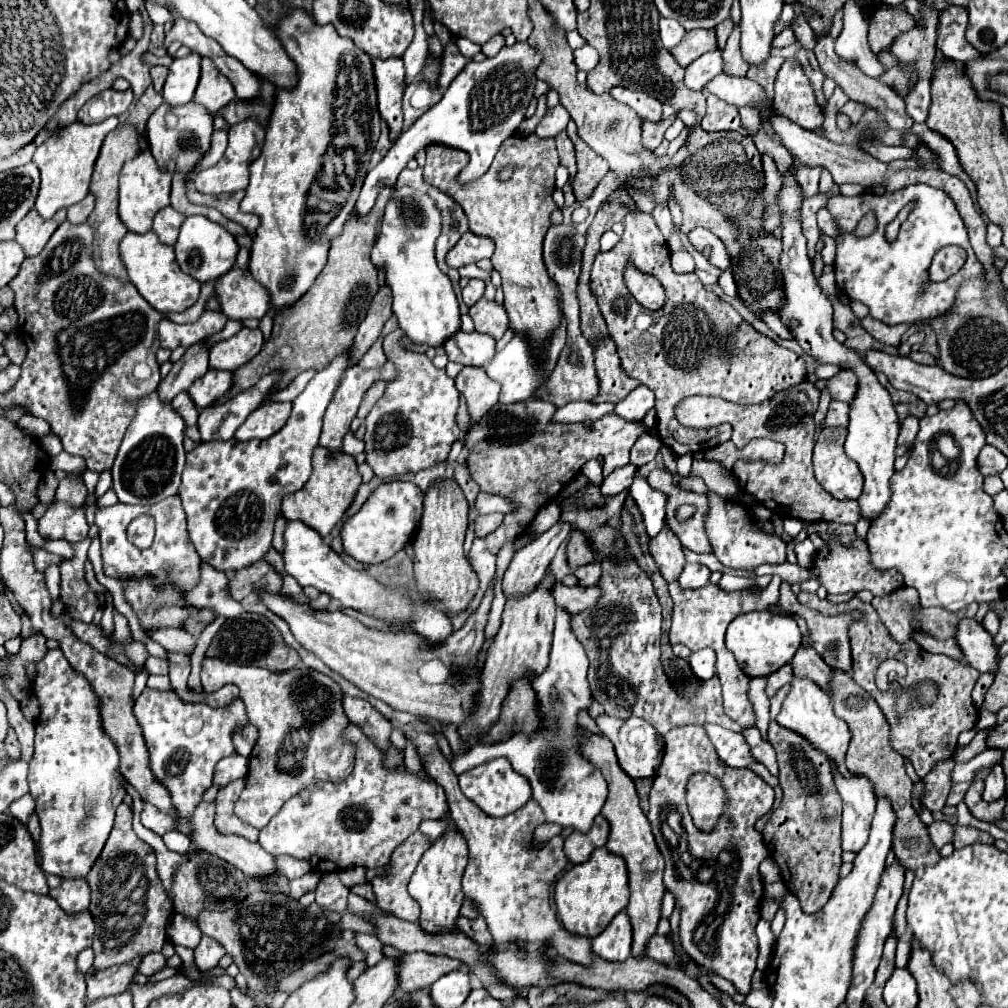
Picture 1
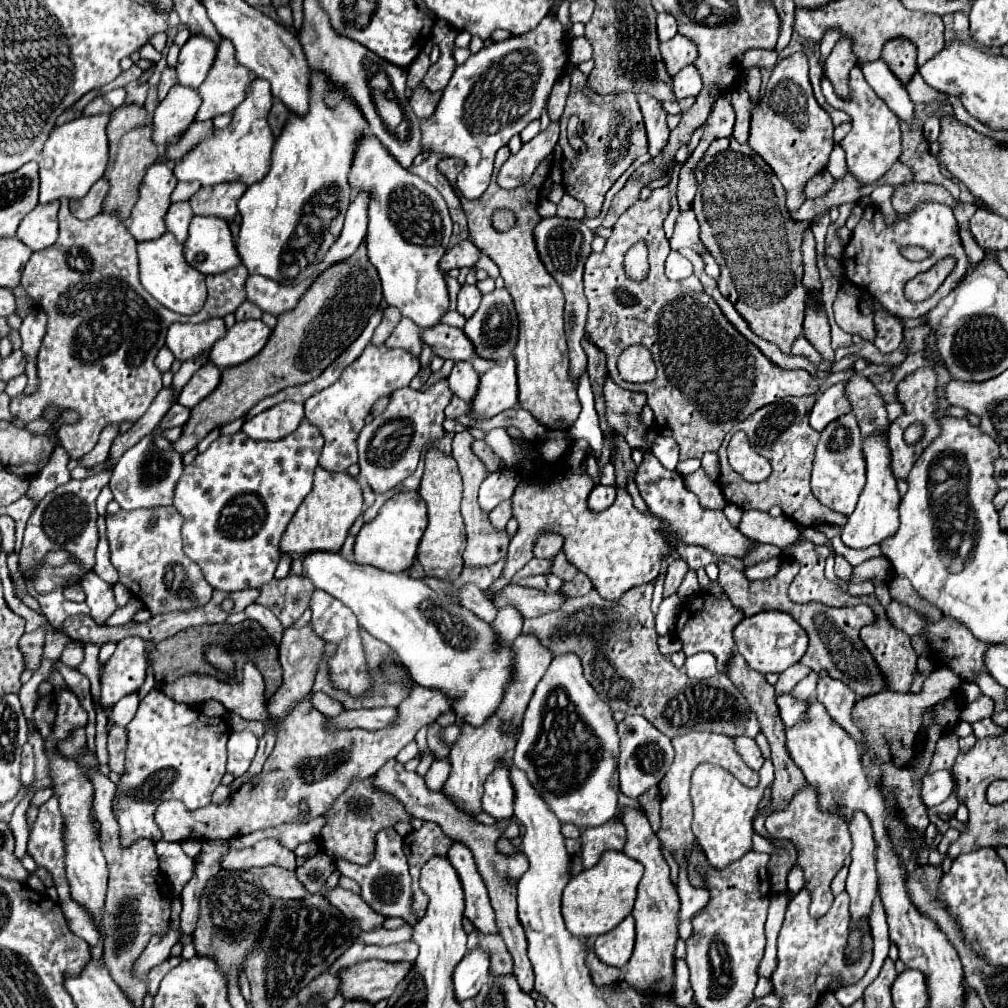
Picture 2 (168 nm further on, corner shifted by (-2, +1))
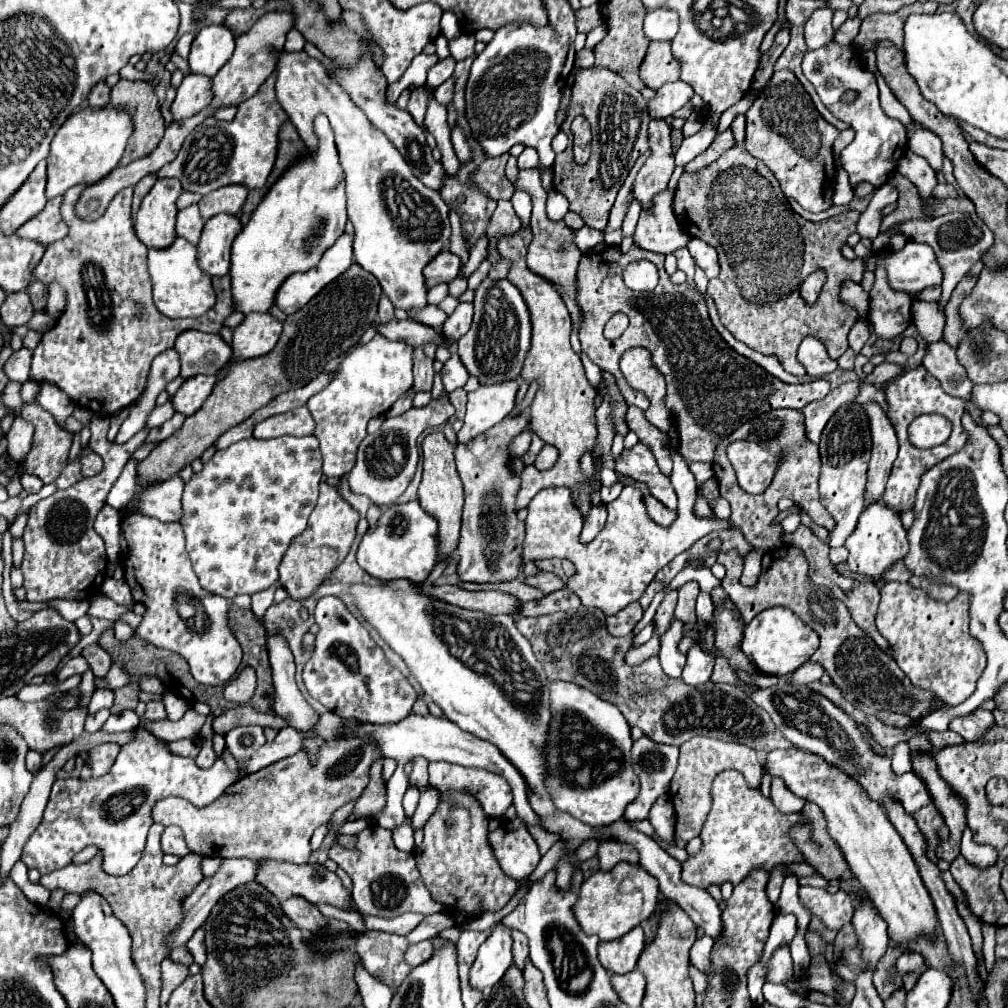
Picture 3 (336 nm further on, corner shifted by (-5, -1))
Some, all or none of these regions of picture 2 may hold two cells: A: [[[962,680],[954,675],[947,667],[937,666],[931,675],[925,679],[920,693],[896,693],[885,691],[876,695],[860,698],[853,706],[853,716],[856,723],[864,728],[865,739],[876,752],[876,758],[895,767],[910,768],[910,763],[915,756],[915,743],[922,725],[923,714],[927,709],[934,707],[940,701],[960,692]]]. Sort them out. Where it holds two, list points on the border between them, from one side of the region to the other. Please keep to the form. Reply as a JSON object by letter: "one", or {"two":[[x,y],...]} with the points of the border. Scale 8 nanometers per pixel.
{"A":"one"}

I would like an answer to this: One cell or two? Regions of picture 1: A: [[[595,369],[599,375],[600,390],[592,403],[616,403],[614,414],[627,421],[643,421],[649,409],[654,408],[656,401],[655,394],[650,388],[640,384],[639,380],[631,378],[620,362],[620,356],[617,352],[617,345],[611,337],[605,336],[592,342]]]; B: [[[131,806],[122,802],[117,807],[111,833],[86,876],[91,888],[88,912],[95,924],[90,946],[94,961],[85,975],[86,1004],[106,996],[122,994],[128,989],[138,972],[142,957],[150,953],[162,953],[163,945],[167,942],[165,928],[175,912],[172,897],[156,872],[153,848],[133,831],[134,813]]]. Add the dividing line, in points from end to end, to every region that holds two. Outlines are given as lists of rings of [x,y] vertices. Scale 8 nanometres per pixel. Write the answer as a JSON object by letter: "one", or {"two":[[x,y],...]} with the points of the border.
{"A":{"two":[[640,384],[628,393],[616,403]]},"B":{"two":[[141,957],[139,956],[126,963],[113,965],[105,969],[92,968]]}}

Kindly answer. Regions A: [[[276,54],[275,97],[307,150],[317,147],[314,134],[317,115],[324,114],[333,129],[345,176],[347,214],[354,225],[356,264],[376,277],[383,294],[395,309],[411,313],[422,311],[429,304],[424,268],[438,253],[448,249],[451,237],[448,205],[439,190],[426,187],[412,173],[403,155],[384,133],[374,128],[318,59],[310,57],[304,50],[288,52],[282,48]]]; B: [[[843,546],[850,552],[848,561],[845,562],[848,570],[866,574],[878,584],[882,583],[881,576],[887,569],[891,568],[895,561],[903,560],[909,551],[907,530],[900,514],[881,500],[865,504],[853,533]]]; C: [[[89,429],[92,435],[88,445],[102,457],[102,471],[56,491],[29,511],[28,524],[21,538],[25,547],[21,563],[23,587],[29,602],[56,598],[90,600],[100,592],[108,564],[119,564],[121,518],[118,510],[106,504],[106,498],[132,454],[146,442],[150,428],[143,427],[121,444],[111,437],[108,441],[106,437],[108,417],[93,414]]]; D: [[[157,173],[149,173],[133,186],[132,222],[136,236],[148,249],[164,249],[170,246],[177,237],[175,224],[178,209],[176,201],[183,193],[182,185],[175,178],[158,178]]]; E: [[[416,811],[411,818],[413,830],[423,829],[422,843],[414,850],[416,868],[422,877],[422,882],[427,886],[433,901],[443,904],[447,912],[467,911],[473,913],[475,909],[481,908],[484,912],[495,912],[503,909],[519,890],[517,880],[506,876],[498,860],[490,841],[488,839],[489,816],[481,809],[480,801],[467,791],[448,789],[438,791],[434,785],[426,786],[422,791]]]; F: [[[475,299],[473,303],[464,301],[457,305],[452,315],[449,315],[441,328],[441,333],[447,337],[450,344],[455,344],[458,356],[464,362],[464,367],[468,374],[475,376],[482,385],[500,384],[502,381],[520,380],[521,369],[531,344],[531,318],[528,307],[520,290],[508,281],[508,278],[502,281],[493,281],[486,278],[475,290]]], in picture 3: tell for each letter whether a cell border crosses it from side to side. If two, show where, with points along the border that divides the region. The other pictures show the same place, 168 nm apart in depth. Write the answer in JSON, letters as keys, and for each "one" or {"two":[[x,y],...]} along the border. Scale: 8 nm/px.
{"A":"one","B":"one","C":{"two":[[105,503],[95,516],[93,528],[104,543],[106,557],[109,562]]},"D":{"two":[[158,178],[141,199],[135,213],[134,224]]},"E":{"two":[[441,793],[435,811],[423,824],[423,828]]},"F":{"two":[[473,303],[469,329],[455,344]]}}

